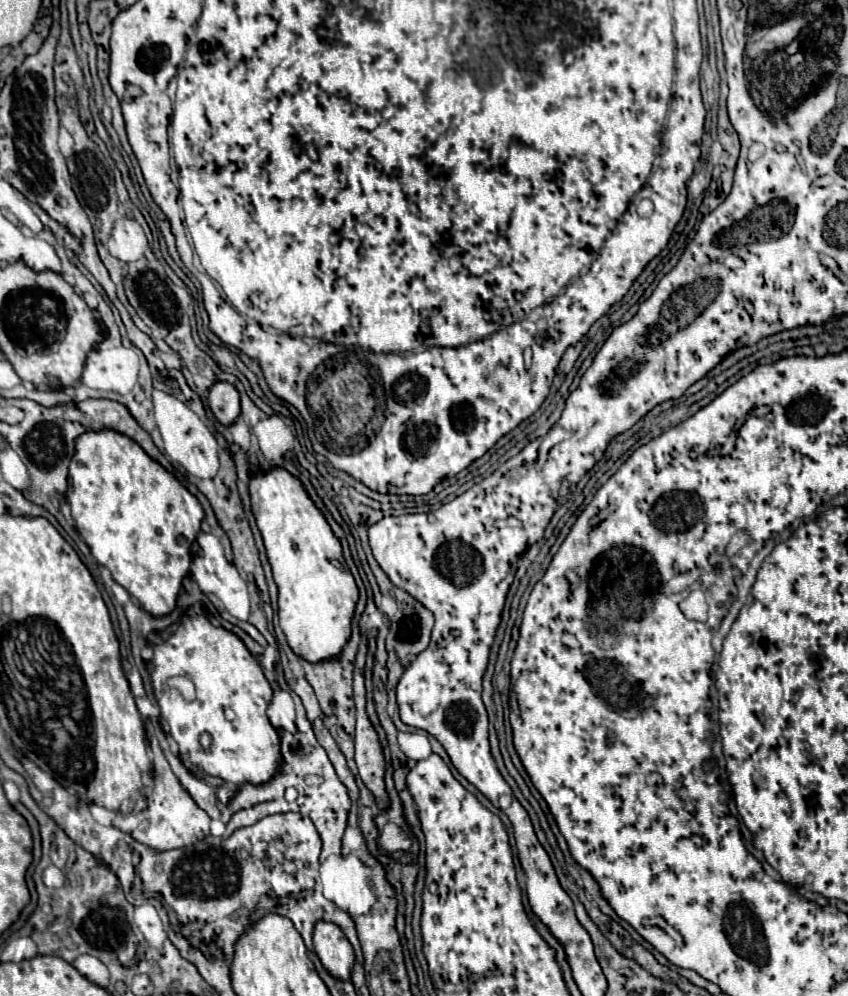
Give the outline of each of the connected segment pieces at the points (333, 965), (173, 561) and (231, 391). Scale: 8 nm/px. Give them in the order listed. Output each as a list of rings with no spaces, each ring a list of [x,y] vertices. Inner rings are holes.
[[[319,920],[313,930],[313,948],[315,948],[321,964],[335,978],[341,978],[341,980],[351,978],[353,948],[337,924]]]
[[[109,428],[83,432],[75,440],[75,454],[69,464],[67,482],[67,500],[75,528],[95,560],[109,568],[113,580],[119,582],[139,602],[139,606],[145,606],[149,614],[169,614],[175,608],[181,582],[189,574],[191,542],[195,540],[197,530],[201,530],[203,510],[197,498],[173,474],[149,458],[135,440]],[[179,536],[185,538],[183,544],[177,542]]]
[[[217,382],[211,390],[209,390],[209,408],[215,414],[215,418],[223,424],[223,426],[231,426],[239,414],[241,414],[241,404],[239,404],[239,392],[235,390],[235,386],[227,384],[227,382]]]

